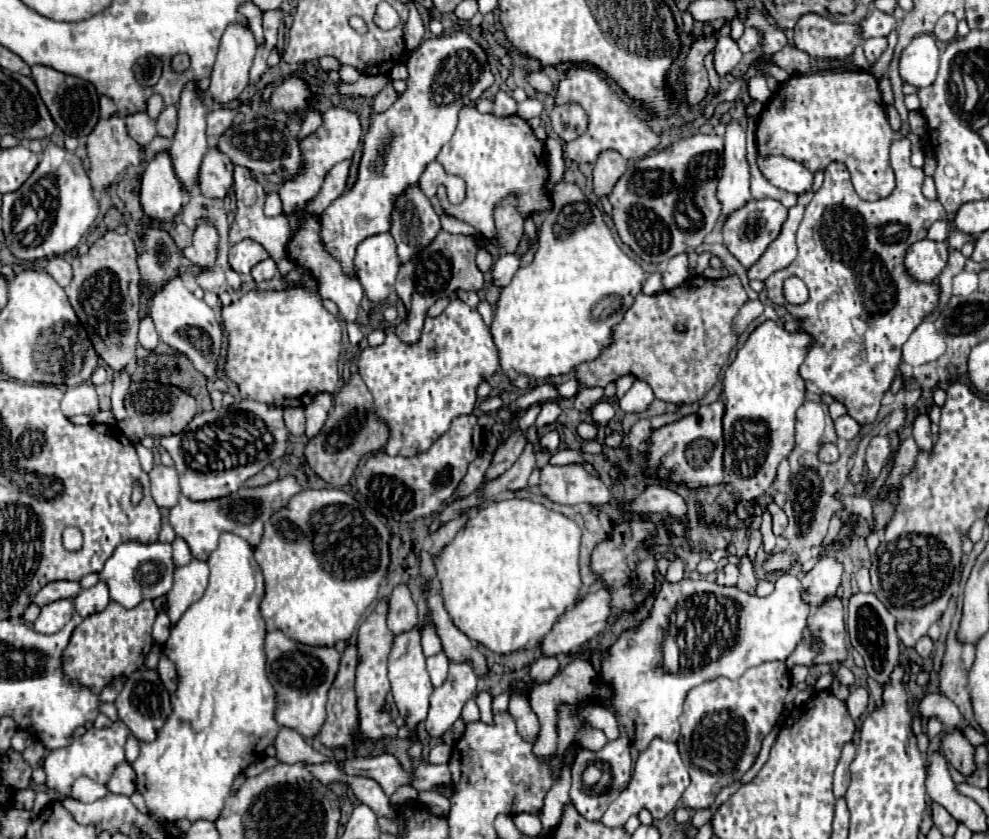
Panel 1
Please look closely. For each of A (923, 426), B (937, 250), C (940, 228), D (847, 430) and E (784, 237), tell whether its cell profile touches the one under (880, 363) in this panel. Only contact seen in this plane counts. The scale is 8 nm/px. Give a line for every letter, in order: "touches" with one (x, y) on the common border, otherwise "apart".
A: apart
B: touches (905, 268)
C: touches (933, 223)
D: touches (854, 419)
E: touches (796, 241)

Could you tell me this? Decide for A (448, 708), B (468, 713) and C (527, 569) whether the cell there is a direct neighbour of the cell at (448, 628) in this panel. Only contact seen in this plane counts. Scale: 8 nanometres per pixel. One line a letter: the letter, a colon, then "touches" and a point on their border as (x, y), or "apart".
A: touches (468, 662)
B: apart
C: touches (455, 625)

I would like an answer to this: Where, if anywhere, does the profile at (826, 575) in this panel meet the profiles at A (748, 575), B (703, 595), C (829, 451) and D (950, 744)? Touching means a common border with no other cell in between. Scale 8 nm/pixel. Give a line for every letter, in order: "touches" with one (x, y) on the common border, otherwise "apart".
A: apart
B: touches (802, 594)
C: apart
D: apart

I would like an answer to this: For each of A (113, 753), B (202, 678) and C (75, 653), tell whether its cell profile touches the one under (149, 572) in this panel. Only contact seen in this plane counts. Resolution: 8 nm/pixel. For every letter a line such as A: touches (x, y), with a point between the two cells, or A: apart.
A: apart
B: apart
C: touches (132, 607)

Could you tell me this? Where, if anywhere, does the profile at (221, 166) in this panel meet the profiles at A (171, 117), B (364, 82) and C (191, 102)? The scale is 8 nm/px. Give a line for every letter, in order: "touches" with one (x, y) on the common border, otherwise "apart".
A: apart
B: apart
C: touches (201, 164)

